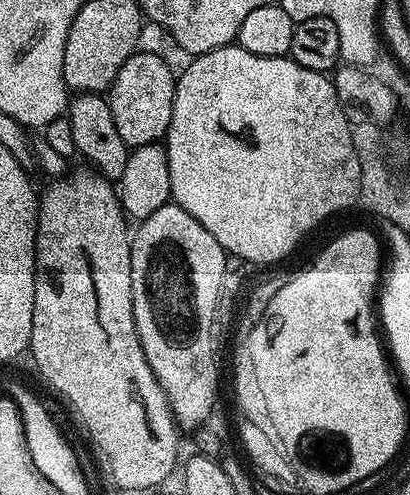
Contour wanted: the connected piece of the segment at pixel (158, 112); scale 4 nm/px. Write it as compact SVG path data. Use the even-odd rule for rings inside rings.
M134 52L127 64L119 68L119 76L115 76L107 97L111 116L115 116L115 128L119 128L119 136L123 136L131 148L164 139L171 124L174 85L175 70L151 52Z

